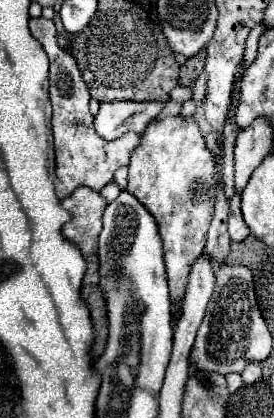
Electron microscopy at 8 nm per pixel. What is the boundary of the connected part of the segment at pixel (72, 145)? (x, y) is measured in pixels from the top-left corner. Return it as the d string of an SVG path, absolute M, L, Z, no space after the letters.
M32 18L32 36L42 44L50 58L50 100L54 108L52 130L54 130L54 150L56 150L56 194L60 200L68 198L78 186L88 186L92 190L102 190L120 166L128 166L130 154L140 142L138 134L124 134L114 142L106 142L94 130L94 116L88 112L88 88L84 86L82 74L76 66L74 56L60 48L56 42L56 28L52 20Z

